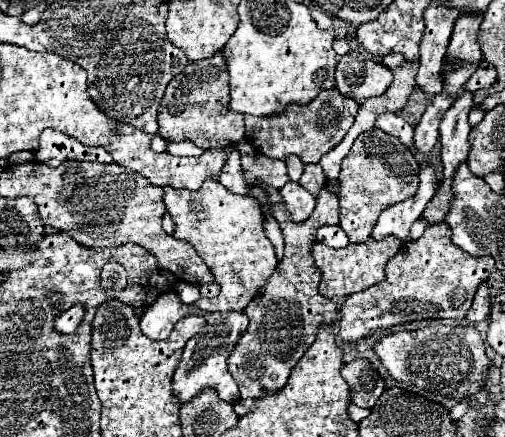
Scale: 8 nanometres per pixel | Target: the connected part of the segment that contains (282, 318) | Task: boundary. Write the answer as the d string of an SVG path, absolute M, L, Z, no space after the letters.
M266 185L262 187L268 191L268 195L272 195L272 203L278 207L274 219L280 223L284 235L284 257L262 293L246 307L250 325L228 357L228 371L238 383L242 399L270 397L282 389L294 365L316 339L316 327L326 321L326 317L332 317L332 321L338 319L336 305L318 293L320 271L316 269L310 255L310 247L316 241L316 229L322 225L338 225L338 197L328 193L328 189L322 189L316 197L316 206L308 221L294 223L288 221L288 213L280 209L278 191Z

